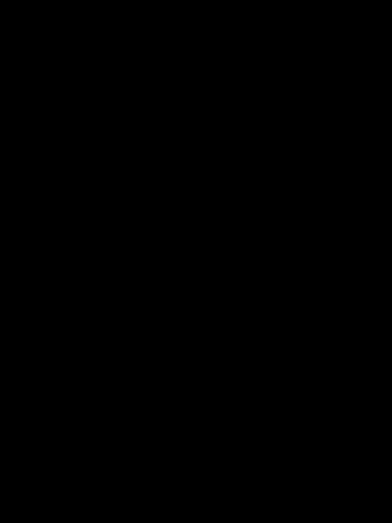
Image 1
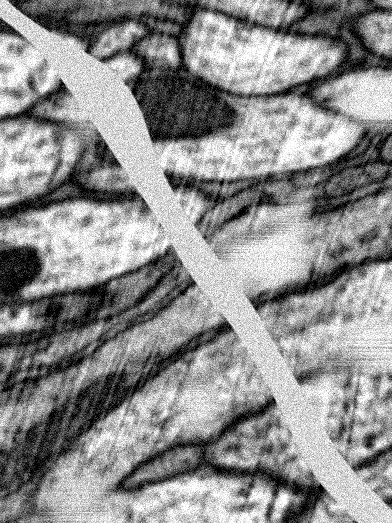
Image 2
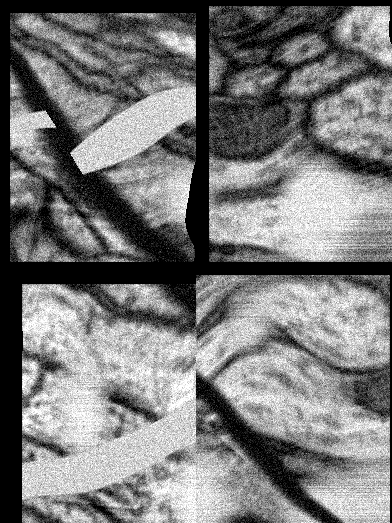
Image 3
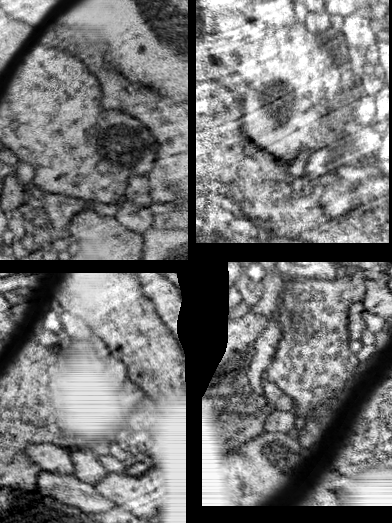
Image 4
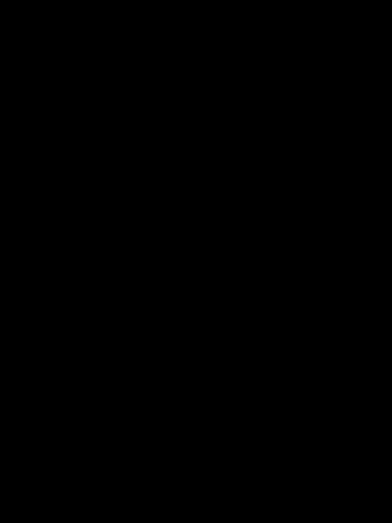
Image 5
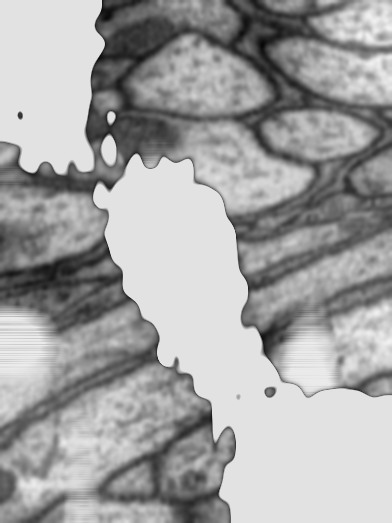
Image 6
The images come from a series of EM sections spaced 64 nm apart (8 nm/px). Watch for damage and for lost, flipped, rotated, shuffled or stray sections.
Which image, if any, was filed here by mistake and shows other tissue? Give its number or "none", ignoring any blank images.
4

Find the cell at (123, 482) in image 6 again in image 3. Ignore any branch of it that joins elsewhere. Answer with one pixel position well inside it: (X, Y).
(70, 224)

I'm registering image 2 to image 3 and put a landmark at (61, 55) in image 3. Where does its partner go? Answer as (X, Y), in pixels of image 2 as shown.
(107, 331)

